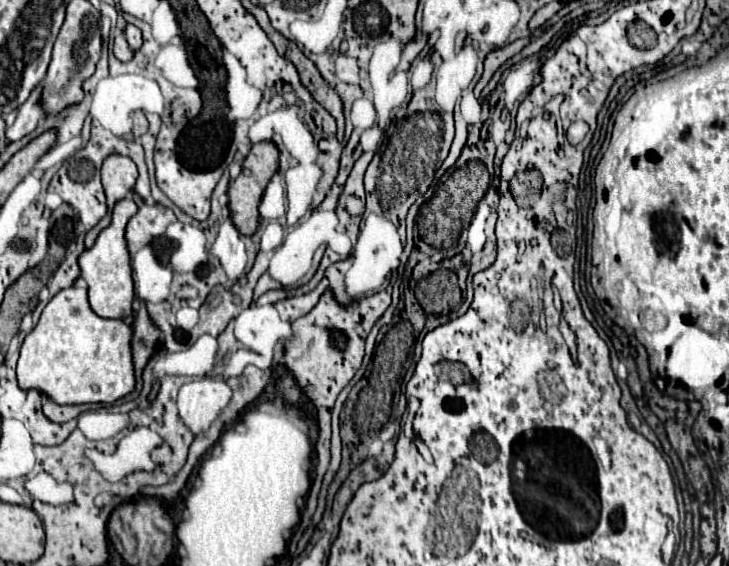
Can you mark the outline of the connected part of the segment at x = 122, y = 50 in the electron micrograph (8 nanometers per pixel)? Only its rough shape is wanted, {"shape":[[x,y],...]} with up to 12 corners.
{"shape":[[122,32],[114,38],[114,56],[122,62],[132,60],[130,50]]}

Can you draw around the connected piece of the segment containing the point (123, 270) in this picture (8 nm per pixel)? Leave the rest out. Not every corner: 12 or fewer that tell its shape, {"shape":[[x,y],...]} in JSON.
{"shape":[[132,196],[78,258],[92,310],[132,316],[134,284],[126,224]]}

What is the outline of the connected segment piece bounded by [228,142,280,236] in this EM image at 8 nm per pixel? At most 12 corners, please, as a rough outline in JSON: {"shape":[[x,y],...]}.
{"shape":[[258,142],[228,188],[234,226],[252,236],[278,170],[274,142]]}

